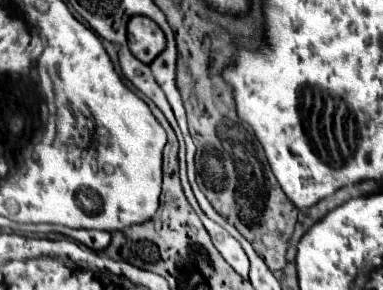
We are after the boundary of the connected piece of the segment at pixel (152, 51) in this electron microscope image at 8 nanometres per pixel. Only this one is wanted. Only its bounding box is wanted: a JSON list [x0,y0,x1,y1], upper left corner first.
[128,16,166,64]

